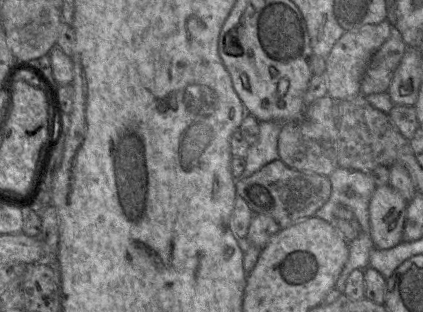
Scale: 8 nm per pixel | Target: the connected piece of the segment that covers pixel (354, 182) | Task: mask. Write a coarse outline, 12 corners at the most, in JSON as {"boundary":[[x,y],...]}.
{"boundary":[[337,166],[332,192],[315,216],[332,222],[334,208],[352,210],[371,234],[369,200],[370,174]]}

